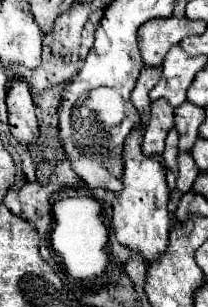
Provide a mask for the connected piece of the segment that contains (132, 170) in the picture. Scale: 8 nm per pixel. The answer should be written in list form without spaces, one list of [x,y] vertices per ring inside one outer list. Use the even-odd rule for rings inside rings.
[[[138,123],[128,139],[124,141],[124,151],[122,151],[122,191],[114,193],[112,209],[112,229],[116,233],[116,239],[126,245],[130,251],[142,255],[144,261],[154,261],[158,259],[168,245],[168,233],[170,233],[170,213],[166,209],[168,199],[170,199],[170,189],[166,185],[166,175],[164,175],[164,165],[160,163],[160,155],[144,155],[142,153],[142,135],[144,135],[144,125]]]

